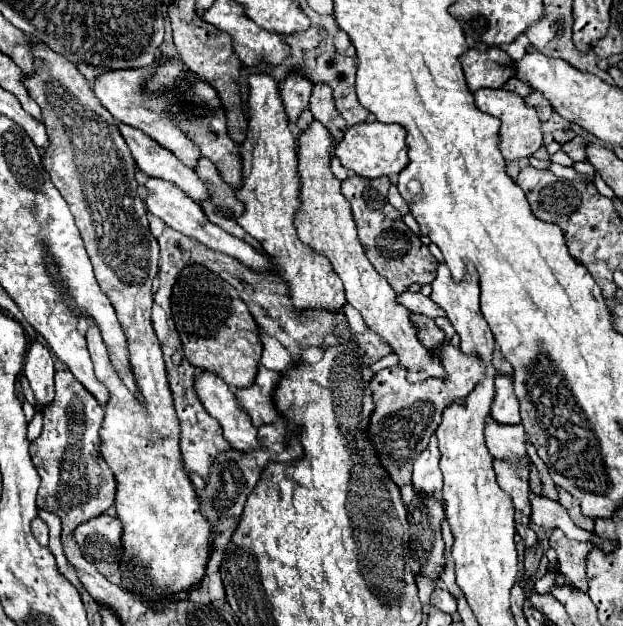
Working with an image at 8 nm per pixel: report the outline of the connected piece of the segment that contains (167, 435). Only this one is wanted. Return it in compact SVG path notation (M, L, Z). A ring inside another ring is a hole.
M33 40L33 46L39 64L37 72L25 78L25 86L43 110L43 124L51 138L49 150L41 152L43 166L65 196L85 240L97 280L117 310L117 318L129 338L133 374L145 398L145 404L137 402L127 386L121 384L97 326L89 322L87 346L95 374L111 394L101 426L101 456L117 478L115 508L117 518L123 522L121 582L139 602L155 608L203 582L211 536L211 524L201 514L195 486L183 468L179 420L167 384L161 344L151 324L151 284L157 274L159 244L149 230L147 208L137 196L135 162L115 118L97 102L87 80L67 58L61 58L61 54L55 54L43 42Z

